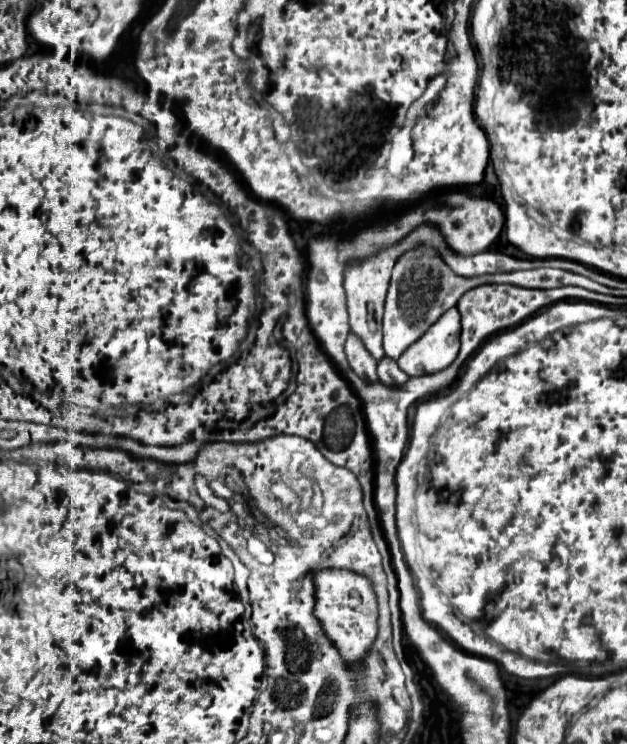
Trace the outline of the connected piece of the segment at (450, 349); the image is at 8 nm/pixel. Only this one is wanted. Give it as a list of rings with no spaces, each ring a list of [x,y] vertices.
[[[450,309],[450,313],[444,313],[438,319],[438,325],[418,341],[418,345],[410,345],[406,353],[398,359],[398,367],[408,377],[418,377],[422,373],[438,373],[454,363],[460,341],[460,323],[458,323],[458,311]]]

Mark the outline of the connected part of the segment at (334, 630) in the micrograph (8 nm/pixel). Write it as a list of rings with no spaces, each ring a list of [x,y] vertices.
[[[322,569],[316,573],[316,617],[320,619],[328,639],[338,647],[344,659],[350,663],[360,661],[368,645],[372,643],[372,635],[376,635],[376,597],[372,585],[366,577],[356,573],[344,573],[340,569]]]

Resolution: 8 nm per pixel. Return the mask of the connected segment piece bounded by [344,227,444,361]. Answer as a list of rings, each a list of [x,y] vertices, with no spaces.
[[[418,227],[414,229],[410,235],[406,235],[400,243],[396,243],[390,249],[378,251],[376,255],[370,255],[368,259],[362,261],[354,261],[350,265],[350,269],[346,271],[346,297],[348,297],[348,315],[350,315],[350,333],[356,335],[362,345],[366,347],[366,351],[380,361],[384,357],[382,353],[382,331],[380,331],[380,323],[382,323],[382,313],[384,313],[384,299],[386,299],[386,291],[388,291],[388,281],[392,275],[392,267],[394,263],[412,247],[418,245],[426,245],[426,247],[438,247],[442,241],[442,237],[432,229],[432,227]]]

